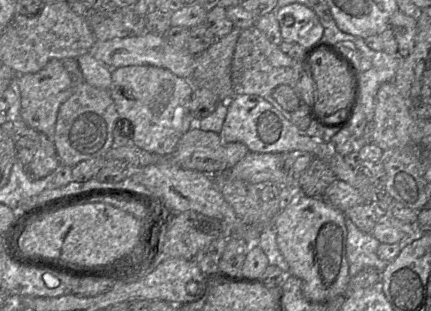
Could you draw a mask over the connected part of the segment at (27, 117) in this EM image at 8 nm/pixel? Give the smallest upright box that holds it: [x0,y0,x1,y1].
[18,60,75,138]

